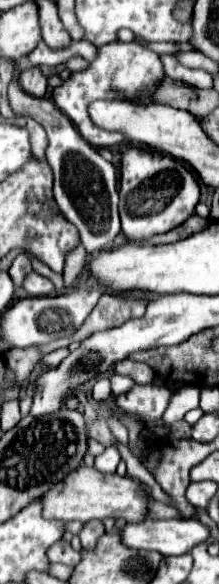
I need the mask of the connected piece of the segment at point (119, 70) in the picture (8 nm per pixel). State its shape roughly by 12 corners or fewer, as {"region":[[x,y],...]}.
{"region":[[113,41],[85,71],[53,89],[55,105],[97,149],[123,143],[99,129],[97,99],[153,103],[157,53]]}

